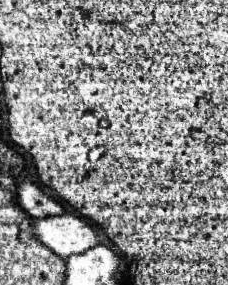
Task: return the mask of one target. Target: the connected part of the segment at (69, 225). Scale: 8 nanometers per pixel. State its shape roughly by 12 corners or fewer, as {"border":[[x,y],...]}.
{"border":[[70,212],[32,220],[34,236],[60,258],[98,244]]}

